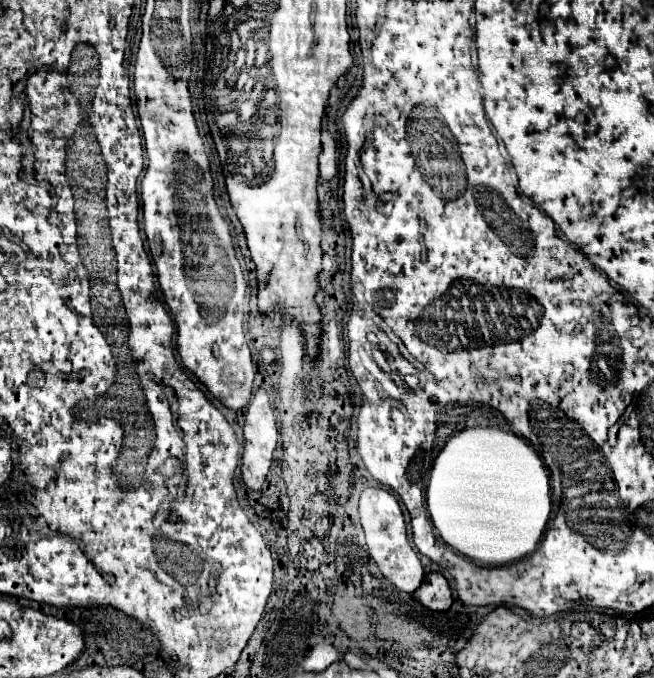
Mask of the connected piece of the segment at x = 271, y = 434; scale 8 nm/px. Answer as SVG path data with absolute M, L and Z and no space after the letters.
M258 390L248 406L246 412L246 422L244 422L244 452L242 452L242 480L246 484L246 488L250 490L260 490L266 474L270 470L272 464L272 454L278 442L278 424L276 424L276 414L274 414L274 404L268 396L266 390Z

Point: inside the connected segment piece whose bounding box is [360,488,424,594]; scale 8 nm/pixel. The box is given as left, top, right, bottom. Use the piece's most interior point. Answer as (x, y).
(380, 514)

